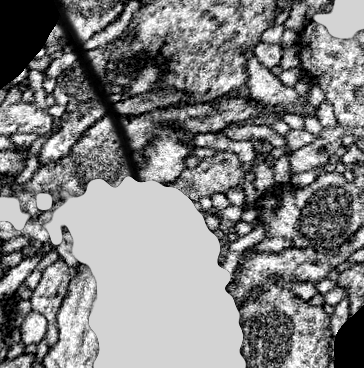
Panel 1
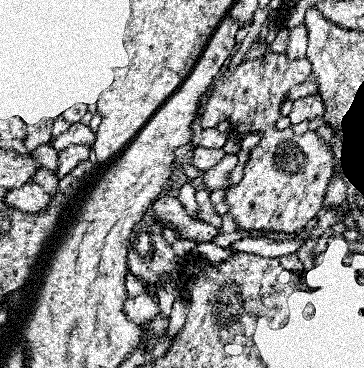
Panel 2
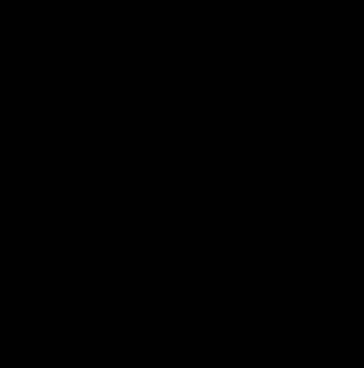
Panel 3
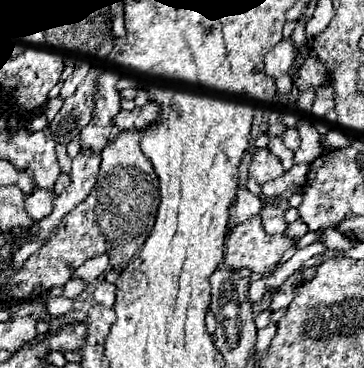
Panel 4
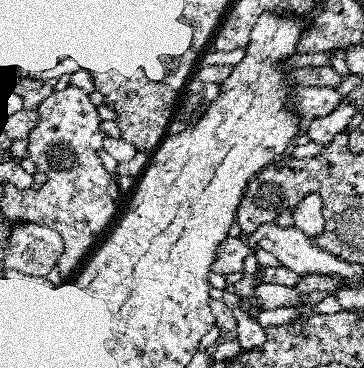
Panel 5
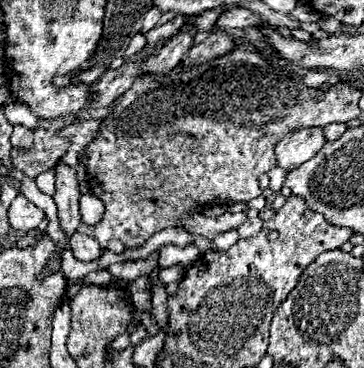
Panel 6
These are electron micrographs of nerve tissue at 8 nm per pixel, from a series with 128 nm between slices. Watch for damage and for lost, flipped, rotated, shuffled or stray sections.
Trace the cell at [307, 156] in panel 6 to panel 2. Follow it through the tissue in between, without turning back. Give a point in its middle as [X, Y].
[312, 107]

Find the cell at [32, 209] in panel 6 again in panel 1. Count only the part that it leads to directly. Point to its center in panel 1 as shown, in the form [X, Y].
[0, 166]

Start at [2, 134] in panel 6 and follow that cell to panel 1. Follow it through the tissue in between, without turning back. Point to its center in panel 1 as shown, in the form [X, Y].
[55, 69]

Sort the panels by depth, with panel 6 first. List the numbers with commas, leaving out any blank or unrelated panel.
6, 1, 4, 2, 5

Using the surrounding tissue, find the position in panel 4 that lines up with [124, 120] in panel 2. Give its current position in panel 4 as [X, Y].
[169, 114]

